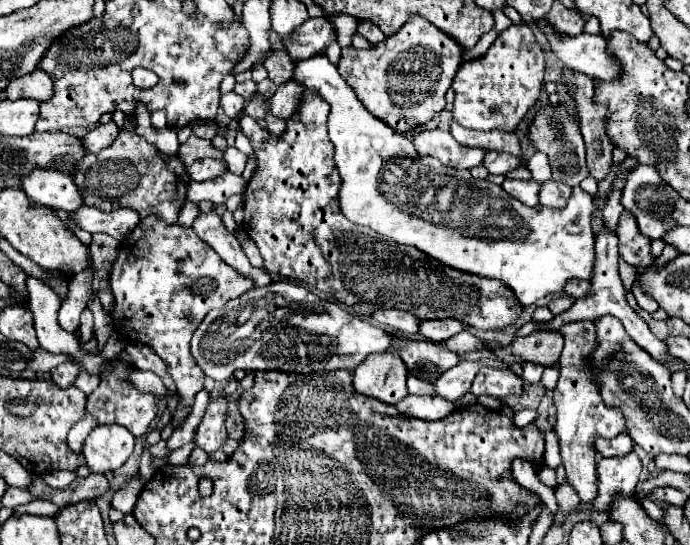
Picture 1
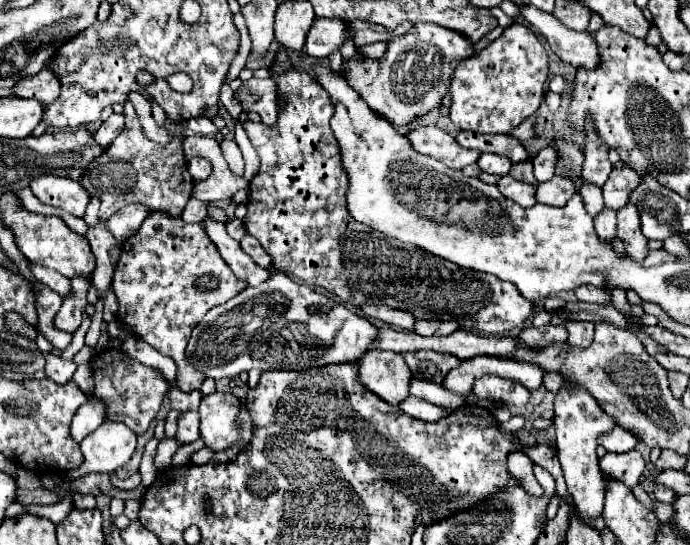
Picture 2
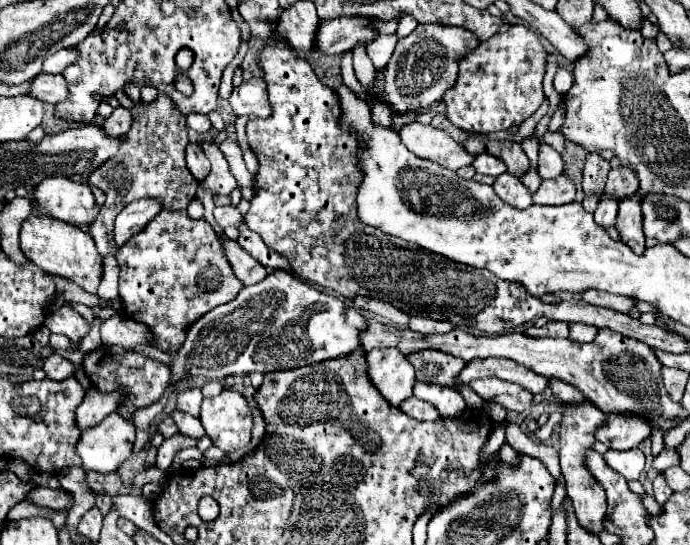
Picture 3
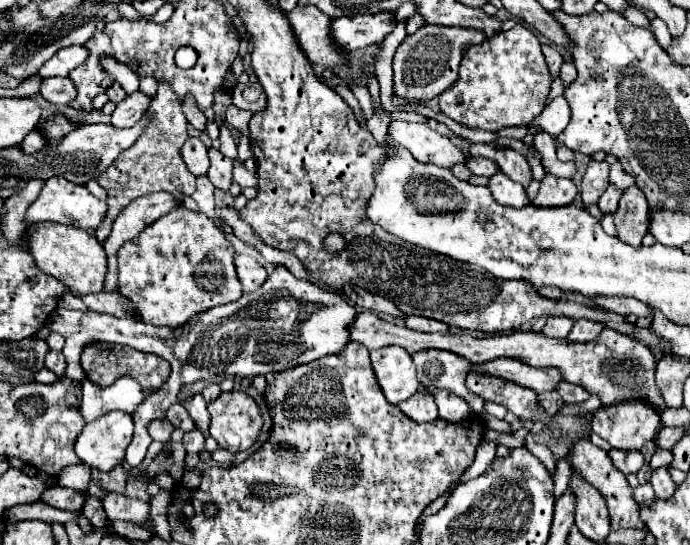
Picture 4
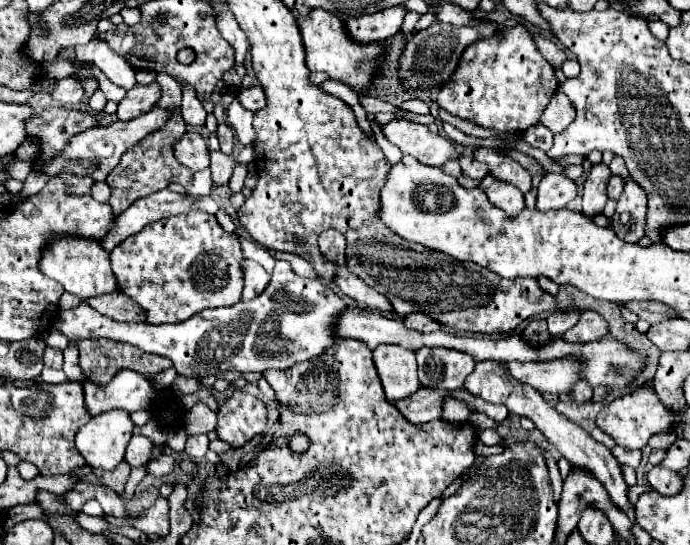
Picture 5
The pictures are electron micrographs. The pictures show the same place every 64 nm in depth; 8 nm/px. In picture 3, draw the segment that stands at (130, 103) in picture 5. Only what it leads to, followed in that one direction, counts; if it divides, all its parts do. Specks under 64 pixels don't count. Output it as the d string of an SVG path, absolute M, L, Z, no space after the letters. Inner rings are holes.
M116 106L112 116L106 118L104 122L104 130L106 134L110 136L120 136L120 134L126 134L128 128L132 128L132 112L130 108L124 108L124 106Z

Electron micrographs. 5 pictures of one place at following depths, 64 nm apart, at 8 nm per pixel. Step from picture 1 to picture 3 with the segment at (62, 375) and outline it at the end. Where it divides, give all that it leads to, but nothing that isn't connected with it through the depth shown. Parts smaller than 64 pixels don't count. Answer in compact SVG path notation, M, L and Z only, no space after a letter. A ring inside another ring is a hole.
M52 352L46 362L44 362L44 372L48 374L48 378L52 380L66 380L74 374L74 366L70 360L66 360L64 356Z

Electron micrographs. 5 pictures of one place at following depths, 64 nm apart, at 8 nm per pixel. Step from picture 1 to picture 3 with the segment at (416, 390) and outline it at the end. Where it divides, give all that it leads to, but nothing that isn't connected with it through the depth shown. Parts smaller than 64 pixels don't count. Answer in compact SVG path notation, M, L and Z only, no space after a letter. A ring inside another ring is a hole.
M416 382L414 396L420 396L422 400L432 402L438 408L440 416L442 418L450 418L450 420L454 420L456 416L464 414L464 408L466 408L464 398L456 390L452 390L448 386L436 386L436 384Z

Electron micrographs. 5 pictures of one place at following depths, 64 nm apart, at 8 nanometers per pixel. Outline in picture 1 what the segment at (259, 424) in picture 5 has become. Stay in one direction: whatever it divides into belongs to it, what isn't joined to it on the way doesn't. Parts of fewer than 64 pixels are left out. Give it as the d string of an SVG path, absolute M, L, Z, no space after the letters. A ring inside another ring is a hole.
M212 398L206 406L206 412L204 412L204 418L196 430L194 442L200 448L204 448L208 454L222 448L222 444L228 440L228 432L224 426L226 412L228 412L228 406L220 398Z

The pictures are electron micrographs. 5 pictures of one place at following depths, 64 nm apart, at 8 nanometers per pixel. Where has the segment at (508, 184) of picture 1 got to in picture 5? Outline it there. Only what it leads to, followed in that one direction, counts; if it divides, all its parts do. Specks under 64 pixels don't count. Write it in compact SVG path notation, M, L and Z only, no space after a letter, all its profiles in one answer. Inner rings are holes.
M484 176L480 180L480 190L486 192L488 200L496 204L496 208L504 210L508 216L518 216L524 210L524 194L512 184L500 182L492 176Z

